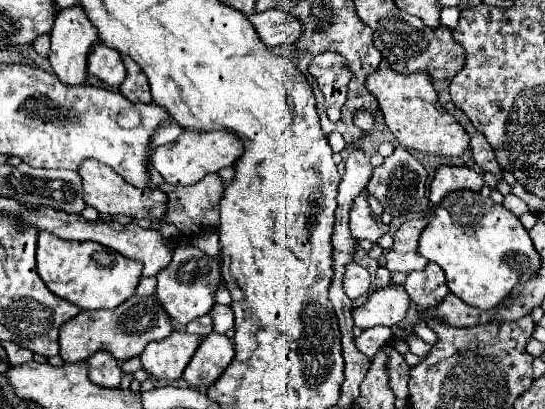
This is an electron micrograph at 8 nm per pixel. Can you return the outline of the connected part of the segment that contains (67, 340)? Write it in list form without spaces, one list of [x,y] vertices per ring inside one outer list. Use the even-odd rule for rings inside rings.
[[[132,296],[124,304],[120,304],[114,310],[84,310],[72,320],[64,322],[60,328],[58,344],[60,344],[60,358],[64,362],[78,362],[86,360],[98,350],[110,352],[118,362],[130,360],[134,356],[140,356],[144,346],[154,340],[162,340],[170,336],[172,322],[168,320],[168,314],[164,308],[160,308],[158,300],[154,296]]]

